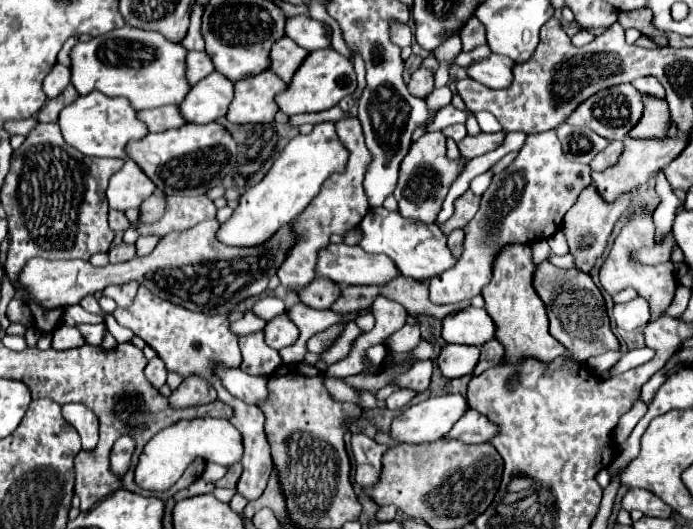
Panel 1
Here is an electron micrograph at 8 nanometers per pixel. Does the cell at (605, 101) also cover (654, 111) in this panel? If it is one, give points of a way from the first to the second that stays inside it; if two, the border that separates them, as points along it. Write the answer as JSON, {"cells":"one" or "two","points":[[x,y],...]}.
{"cells":"two","points":[[630,136],[631,129],[637,126],[637,123],[639,123],[643,116],[644,105],[642,95]]}

